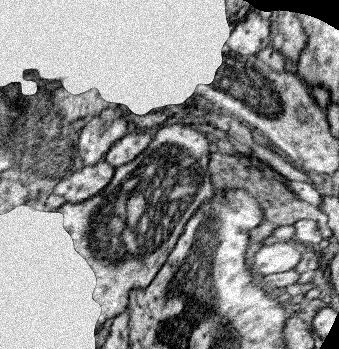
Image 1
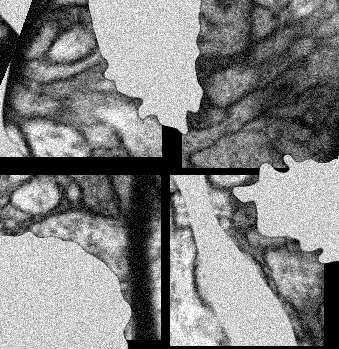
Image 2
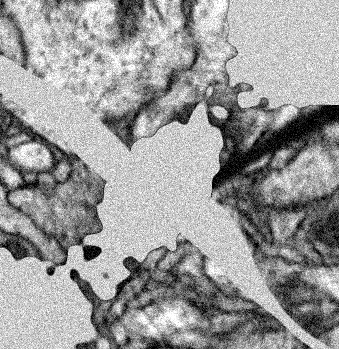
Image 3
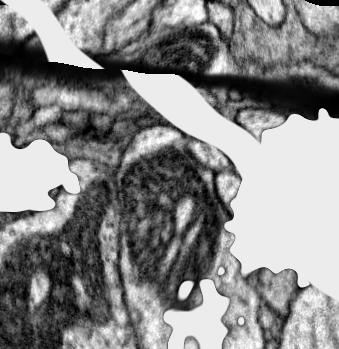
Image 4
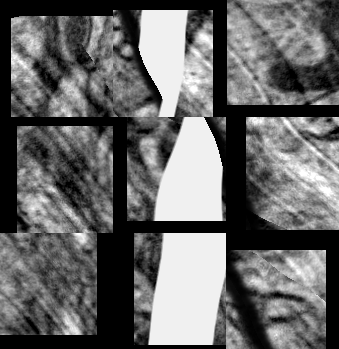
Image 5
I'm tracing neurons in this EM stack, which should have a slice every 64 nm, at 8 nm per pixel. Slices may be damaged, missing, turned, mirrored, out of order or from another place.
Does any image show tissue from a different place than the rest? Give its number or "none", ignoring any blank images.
none

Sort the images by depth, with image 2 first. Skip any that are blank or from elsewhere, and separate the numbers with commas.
2, 3, 5, 1, 4

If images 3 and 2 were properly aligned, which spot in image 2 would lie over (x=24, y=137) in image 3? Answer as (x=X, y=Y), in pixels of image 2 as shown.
(x=22, y=217)

